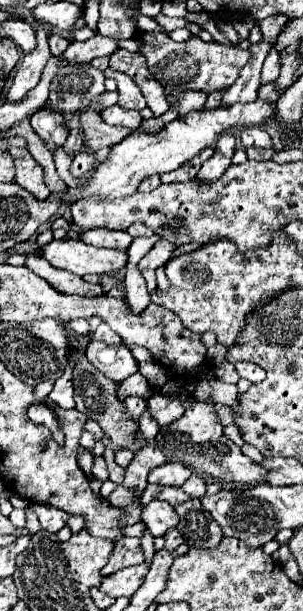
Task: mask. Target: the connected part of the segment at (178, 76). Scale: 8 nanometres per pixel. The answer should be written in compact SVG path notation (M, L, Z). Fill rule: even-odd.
M137 32L135 36L141 44L141 54L147 58L151 74L163 84L165 92L177 94L185 90L213 92L219 88L229 88L237 78L241 68L249 62L251 50L237 46L223 46L217 42L203 42L199 36L191 36L187 42L175 42L163 32Z

